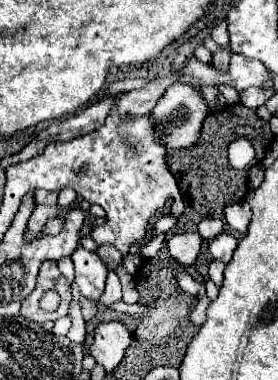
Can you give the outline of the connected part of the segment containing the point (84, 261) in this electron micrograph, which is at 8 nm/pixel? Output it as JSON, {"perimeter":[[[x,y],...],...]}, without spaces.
{"perimeter":[[[85,248],[75,250],[71,258],[75,264],[75,284],[79,292],[89,300],[99,300],[105,290],[105,280],[109,272],[107,266],[95,252],[89,252]]]}

